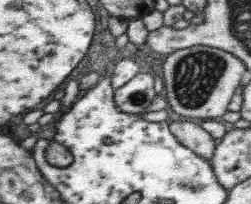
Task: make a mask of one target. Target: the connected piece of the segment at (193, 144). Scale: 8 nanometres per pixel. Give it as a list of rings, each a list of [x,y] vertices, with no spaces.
[[[176,120],[168,125],[168,130],[179,143],[183,144],[183,147],[193,151],[201,159],[210,161],[215,143],[213,143],[213,138],[195,122]]]

